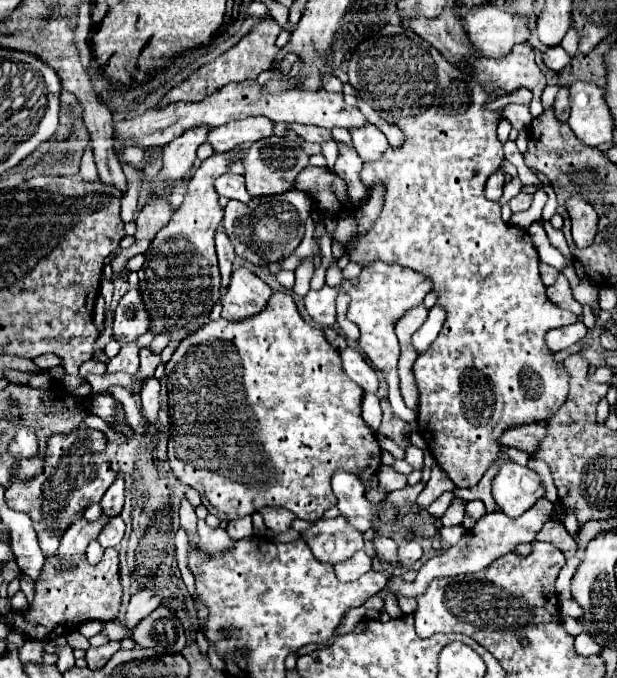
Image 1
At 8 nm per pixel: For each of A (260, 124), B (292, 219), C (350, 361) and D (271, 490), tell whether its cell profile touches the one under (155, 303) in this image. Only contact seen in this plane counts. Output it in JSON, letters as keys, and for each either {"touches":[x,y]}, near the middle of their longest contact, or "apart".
{"A":{"touches":[225,152]},"B":{"touches":[223,216]},"C":"apart","D":{"touches":[196,331]}}

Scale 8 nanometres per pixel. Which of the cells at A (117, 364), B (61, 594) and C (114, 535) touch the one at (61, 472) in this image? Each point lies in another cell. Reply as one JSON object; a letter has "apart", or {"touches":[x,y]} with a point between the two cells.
{"A":"apart","B":{"touches":[61,538]},"C":"apart"}

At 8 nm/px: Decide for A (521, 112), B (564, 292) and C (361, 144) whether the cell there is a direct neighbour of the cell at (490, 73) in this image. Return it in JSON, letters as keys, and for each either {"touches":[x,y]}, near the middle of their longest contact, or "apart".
{"A":{"touches":[530,112]},"B":{"touches":[558,305]},"C":{"touches":[378,157]}}

